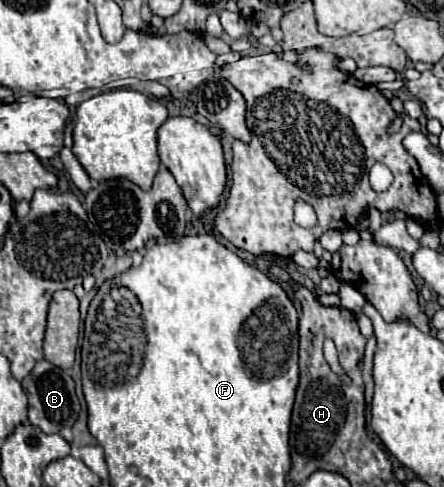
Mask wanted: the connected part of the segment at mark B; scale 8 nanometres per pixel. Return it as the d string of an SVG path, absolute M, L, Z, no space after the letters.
M39 361L33 371L21 381L27 397L29 397L29 421L45 433L59 433L63 427L73 427L79 415L79 399L75 395L73 379L59 367L49 361Z

